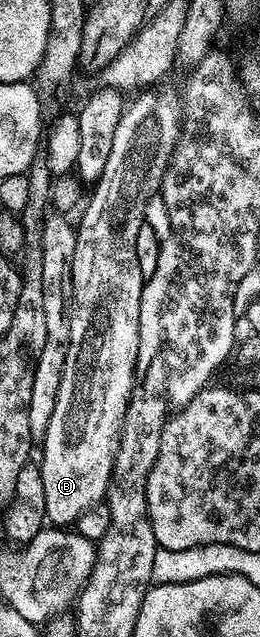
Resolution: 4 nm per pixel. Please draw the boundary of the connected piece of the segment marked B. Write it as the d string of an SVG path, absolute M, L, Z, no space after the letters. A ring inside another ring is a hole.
M151 87L137 94L134 102L127 104L122 111L120 124L116 126L116 136L112 138L112 151L108 154L108 164L104 166L104 175L92 187L94 193L90 202L85 202L86 210L82 213L82 222L77 222L76 228L76 255L72 255L72 279L68 286L68 316L70 319L70 346L66 349L66 362L64 363L64 375L60 375L60 391L56 391L56 407L52 407L52 419L48 419L48 431L40 442L42 449L42 479L44 481L44 511L47 522L54 527L70 527L77 522L78 517L94 505L103 504L106 488L112 475L112 467L116 459L116 451L120 443L124 417L128 411L130 396L134 390L134 372L136 371L136 359L140 347L140 299L142 298L142 286L144 284L144 272L142 273L142 261L138 258L138 236L144 233L145 205L153 196L160 193L162 180L170 161L174 158L175 149L182 135L184 122L184 105L178 102L178 97L170 89L163 87Z

